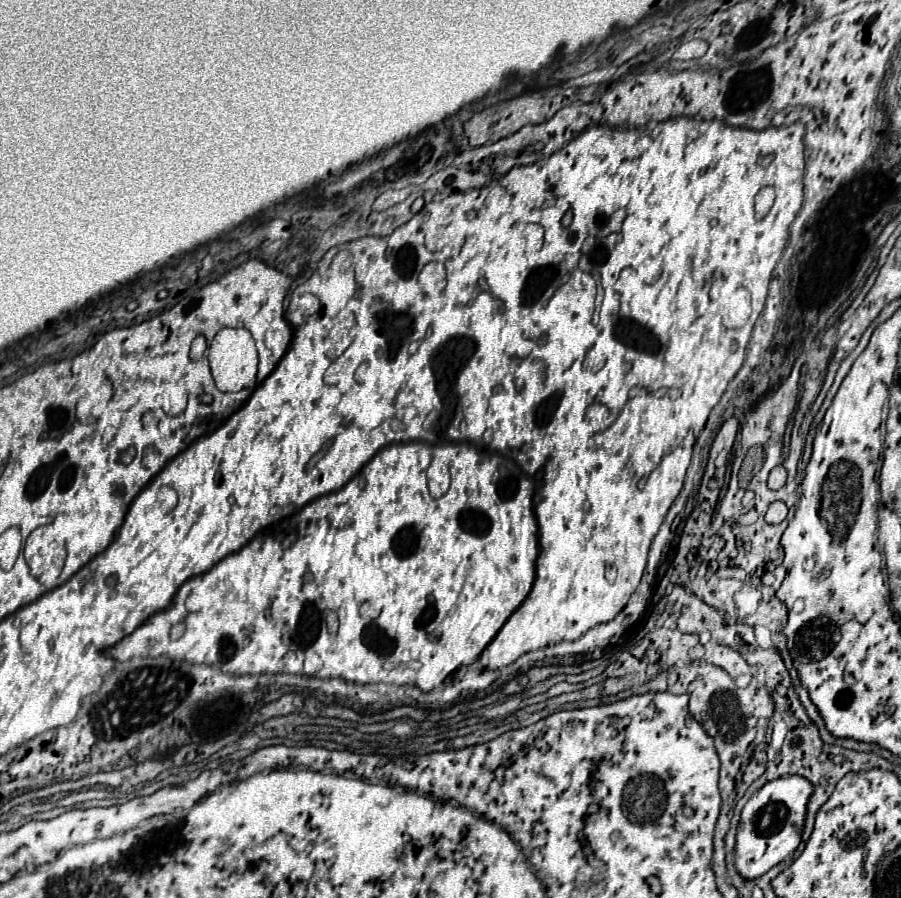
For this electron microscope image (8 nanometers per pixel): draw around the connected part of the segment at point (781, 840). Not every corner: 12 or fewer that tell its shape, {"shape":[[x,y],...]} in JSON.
{"shape":[[767,782],[745,804],[735,868],[753,880],[801,844],[815,786]]}

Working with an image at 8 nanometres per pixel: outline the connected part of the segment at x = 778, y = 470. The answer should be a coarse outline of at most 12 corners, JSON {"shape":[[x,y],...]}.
{"shape":[[775,466],[769,474],[769,488],[779,490],[787,480],[787,470]]}

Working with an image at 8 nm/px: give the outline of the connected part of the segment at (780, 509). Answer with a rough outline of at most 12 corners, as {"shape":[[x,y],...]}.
{"shape":[[773,502],[765,514],[767,524],[779,524],[787,516],[783,502]]}

